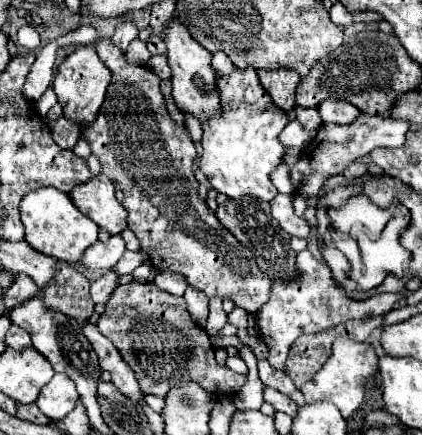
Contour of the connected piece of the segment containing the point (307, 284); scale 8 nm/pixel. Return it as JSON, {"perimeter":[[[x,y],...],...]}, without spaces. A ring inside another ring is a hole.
{"perimeter":[[[308,249],[300,251],[296,255],[296,277],[290,281],[284,281],[278,277],[272,279],[270,299],[256,313],[258,327],[260,327],[260,339],[268,347],[268,363],[274,369],[284,371],[290,345],[296,341],[296,337],[300,337],[304,333],[326,331],[326,329],[346,323],[350,319],[366,321],[376,315],[386,315],[398,299],[402,299],[402,297],[394,295],[394,293],[378,293],[378,295],[372,295],[370,299],[362,299],[362,301],[348,299],[344,289],[334,283],[328,265],[322,261],[316,261]]]}

